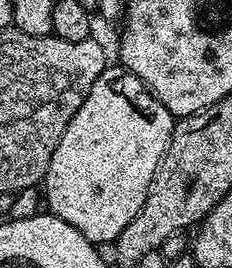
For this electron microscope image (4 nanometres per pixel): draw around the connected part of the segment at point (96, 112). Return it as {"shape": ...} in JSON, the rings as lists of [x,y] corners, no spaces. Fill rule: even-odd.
{"shape":[[[122,67],[103,69],[101,75],[97,75],[97,83],[89,87],[85,103],[77,107],[77,115],[69,119],[69,127],[65,127],[65,135],[61,135],[61,143],[57,143],[53,159],[49,159],[47,175],[41,182],[42,188],[47,188],[46,208],[56,217],[65,219],[69,227],[77,227],[85,239],[93,243],[113,243],[121,231],[133,223],[133,215],[141,211],[161,159],[169,147],[175,123],[176,118],[147,90],[145,83],[137,79],[137,75]]]}

